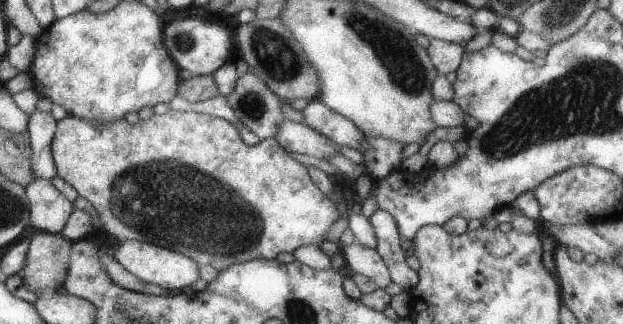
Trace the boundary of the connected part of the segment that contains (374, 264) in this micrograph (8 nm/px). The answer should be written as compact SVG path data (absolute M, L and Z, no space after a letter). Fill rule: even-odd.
M357 242L348 246L338 243L337 246L345 258L345 264L349 266L352 272L373 279L378 288L383 289L389 284L387 267L375 249L367 248Z

